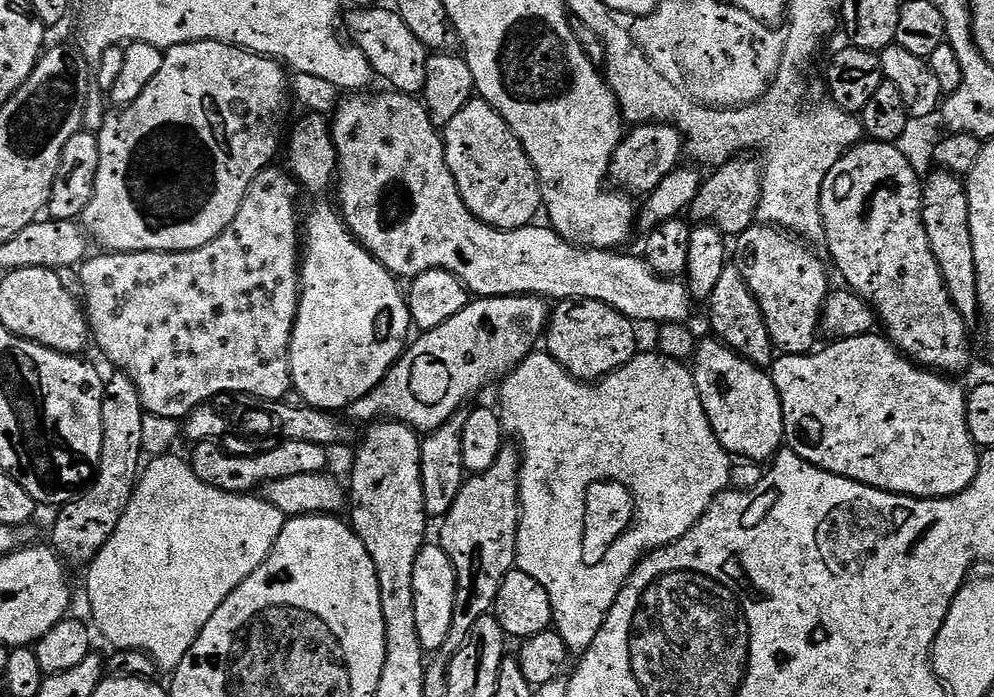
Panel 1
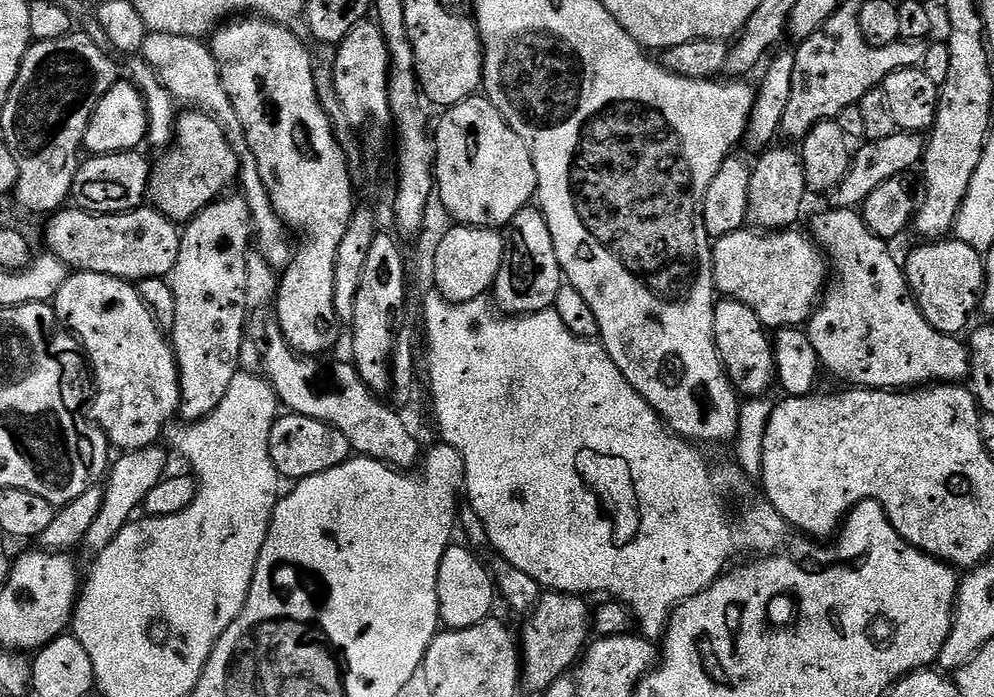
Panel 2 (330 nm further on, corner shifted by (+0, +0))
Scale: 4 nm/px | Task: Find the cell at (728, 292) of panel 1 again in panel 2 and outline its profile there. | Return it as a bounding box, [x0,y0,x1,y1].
[748,146,810,230]

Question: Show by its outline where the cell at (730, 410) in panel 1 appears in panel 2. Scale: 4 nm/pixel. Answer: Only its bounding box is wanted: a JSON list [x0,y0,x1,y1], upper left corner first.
[712,298,776,397]

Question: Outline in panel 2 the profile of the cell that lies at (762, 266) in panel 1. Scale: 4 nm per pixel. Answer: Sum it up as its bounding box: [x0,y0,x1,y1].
[806,207,972,390]

